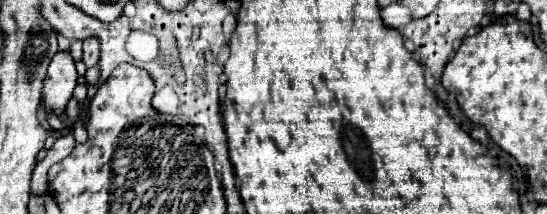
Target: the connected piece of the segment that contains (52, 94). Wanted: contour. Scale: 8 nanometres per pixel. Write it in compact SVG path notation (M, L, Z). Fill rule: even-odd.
M58 51L50 61L44 87L42 87L42 105L48 113L54 113L62 119L68 101L72 99L72 91L76 87L76 67L74 59L66 51Z

